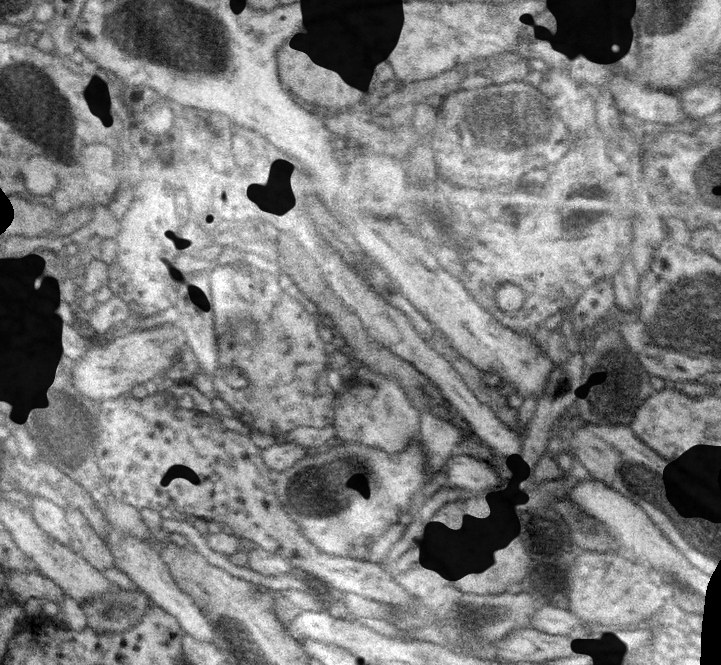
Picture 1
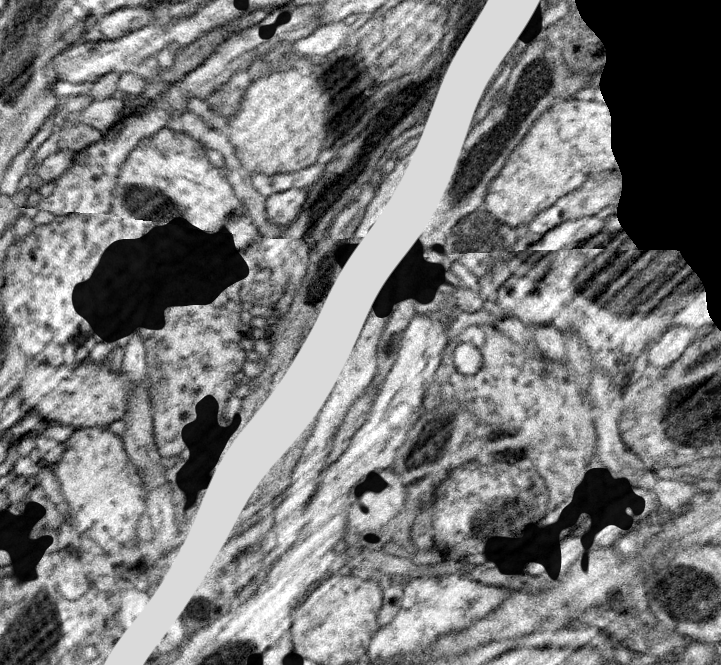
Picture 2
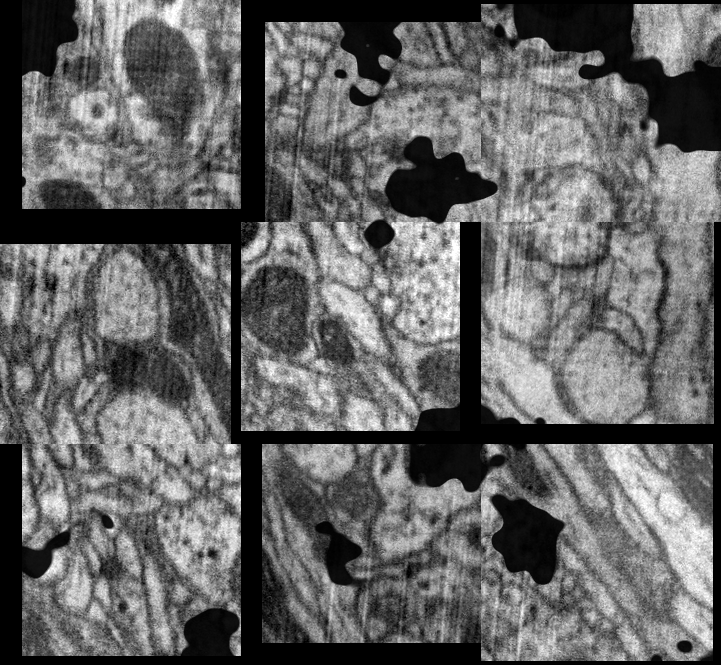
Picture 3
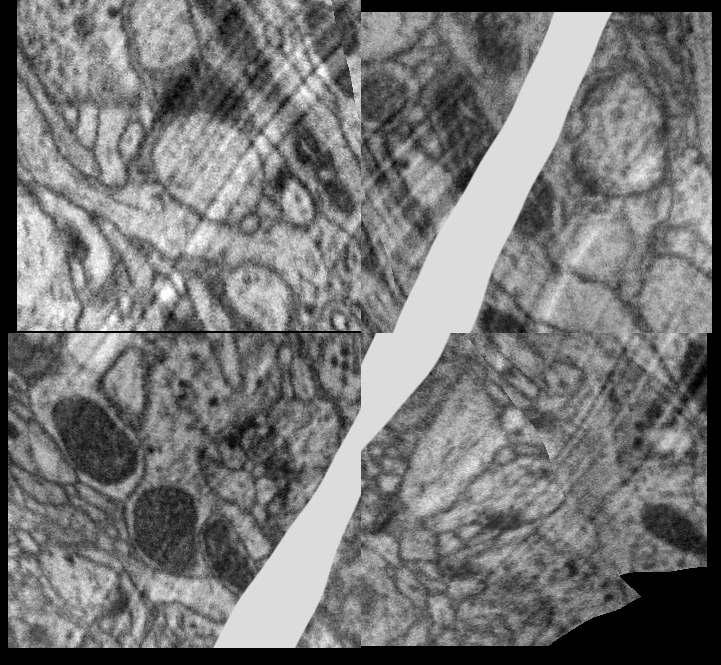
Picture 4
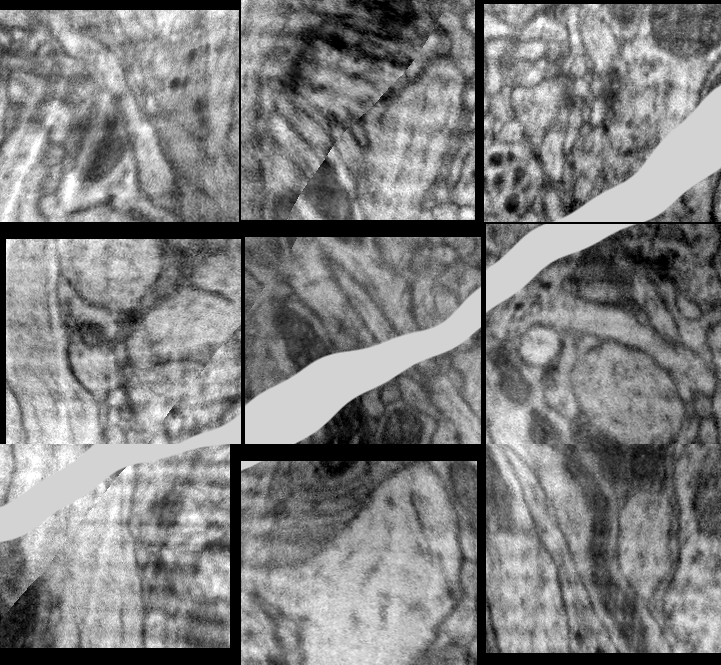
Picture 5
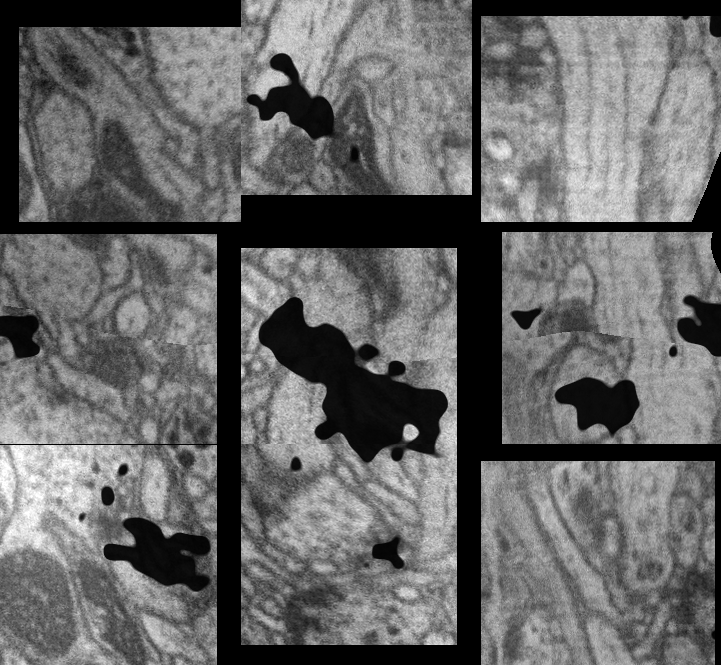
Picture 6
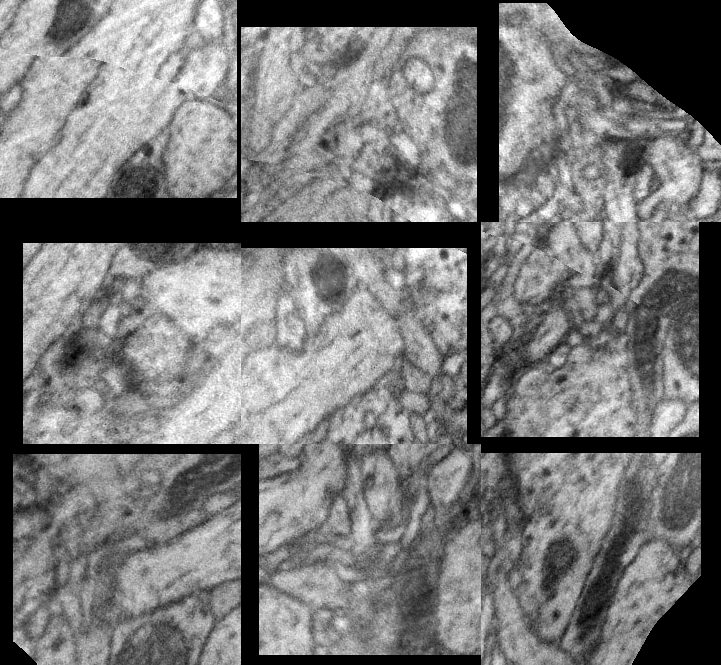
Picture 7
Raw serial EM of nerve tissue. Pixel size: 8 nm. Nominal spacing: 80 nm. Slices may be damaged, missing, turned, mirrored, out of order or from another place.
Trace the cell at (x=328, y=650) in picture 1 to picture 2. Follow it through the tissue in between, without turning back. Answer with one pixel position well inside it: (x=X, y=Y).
(x=114, y=24)

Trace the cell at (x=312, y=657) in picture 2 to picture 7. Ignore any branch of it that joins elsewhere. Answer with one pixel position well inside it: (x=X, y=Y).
(x=202, y=148)

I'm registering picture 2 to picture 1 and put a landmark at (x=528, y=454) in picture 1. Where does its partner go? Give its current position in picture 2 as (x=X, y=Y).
(x=352, y=197)

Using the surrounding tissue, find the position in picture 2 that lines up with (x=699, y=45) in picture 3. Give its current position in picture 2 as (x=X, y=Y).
(x=693, y=559)

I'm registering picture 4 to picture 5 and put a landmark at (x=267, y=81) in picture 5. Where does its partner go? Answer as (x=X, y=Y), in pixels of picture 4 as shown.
(x=545, y=425)

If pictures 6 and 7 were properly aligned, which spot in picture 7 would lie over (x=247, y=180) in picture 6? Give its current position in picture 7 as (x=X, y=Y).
(x=332, y=489)

